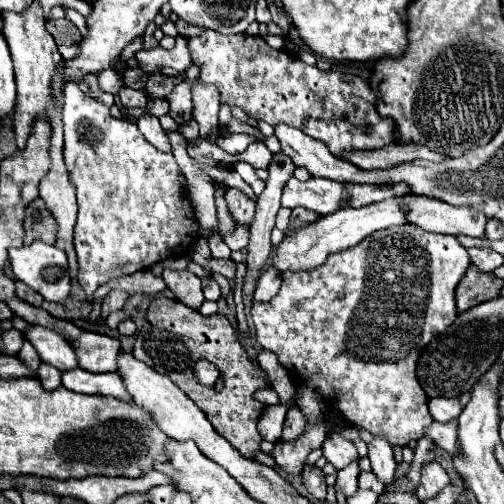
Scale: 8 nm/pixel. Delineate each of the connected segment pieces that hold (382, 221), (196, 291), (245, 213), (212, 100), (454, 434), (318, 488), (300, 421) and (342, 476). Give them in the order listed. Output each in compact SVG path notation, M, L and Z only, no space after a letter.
M390 198L382 200L364 208L342 208L330 216L320 216L314 224L306 224L298 228L298 232L288 234L278 246L272 256L272 266L278 268L278 272L304 272L304 270L314 270L326 262L330 254L348 250L362 242L366 236L372 232L390 228L390 226L400 226L406 224L406 208L402 204L402 198Z
M166 268L162 272L162 278L166 282L166 286L176 294L176 298L190 306L190 308L200 308L204 302L204 294L202 294L202 286L200 286L200 278L194 276L188 270L170 270Z
M226 188L226 202L230 208L232 218L242 224L242 226L250 226L252 218L254 218L254 202L240 190L236 188Z
M198 78L190 84L192 102L194 102L194 120L200 124L200 138L214 142L220 126L218 126L218 88L212 84L202 84Z
M434 420L428 426L428 434L426 436L430 436L430 440L438 448L446 450L450 456L456 456L458 454L458 420L450 420L446 424Z
M306 466L302 470L302 480L304 480L304 486L310 492L310 496L314 496L318 500L326 500L326 480L324 480L322 470L318 470L314 466Z
M292 406L286 414L286 420L284 420L284 432L282 432L282 438L280 440L294 440L300 436L302 430L308 428L308 420L302 416L302 412L298 410L298 406Z
M358 456L352 464L348 464L346 468L338 470L336 490L342 490L346 496L352 496L352 494L358 490L358 474L360 474L358 462L360 462L360 456Z

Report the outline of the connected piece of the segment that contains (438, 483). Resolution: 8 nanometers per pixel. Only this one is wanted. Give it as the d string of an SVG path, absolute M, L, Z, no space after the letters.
M430 462L422 468L422 478L420 478L420 486L416 490L416 496L420 500L428 500L434 498L442 492L442 488L450 486L450 478L444 472L444 468L438 462Z

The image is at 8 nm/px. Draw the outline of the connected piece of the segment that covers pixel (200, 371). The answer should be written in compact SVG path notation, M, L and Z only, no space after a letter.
M200 360L198 364L194 364L194 374L198 376L198 380L204 386L212 386L218 380L218 370L214 368L214 364L210 364L206 360Z

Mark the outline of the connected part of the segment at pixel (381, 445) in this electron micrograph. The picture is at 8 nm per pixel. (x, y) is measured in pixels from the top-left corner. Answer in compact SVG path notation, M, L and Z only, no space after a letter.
M374 436L368 444L368 458L372 462L372 472L384 482L390 484L396 470L396 460L392 452L392 444L384 436Z

